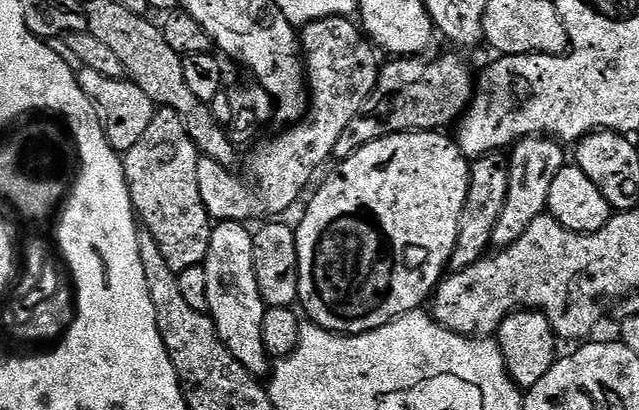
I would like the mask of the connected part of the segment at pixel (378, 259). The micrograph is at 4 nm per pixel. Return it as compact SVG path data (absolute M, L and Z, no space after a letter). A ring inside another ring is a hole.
M416 131L414 133L391 133L388 137L377 139L365 147L361 147L353 155L338 162L335 170L327 177L327 182L310 194L311 202L307 205L307 214L294 226L297 239L297 259L299 260L299 300L303 305L302 312L307 312L306 320L313 325L320 325L330 333L368 333L393 319L406 313L416 312L419 305L434 294L436 285L443 280L448 272L453 247L457 247L457 227L461 223L461 207L465 207L465 195L469 191L469 175L471 167L469 159L464 155L458 144L451 141L439 131Z

